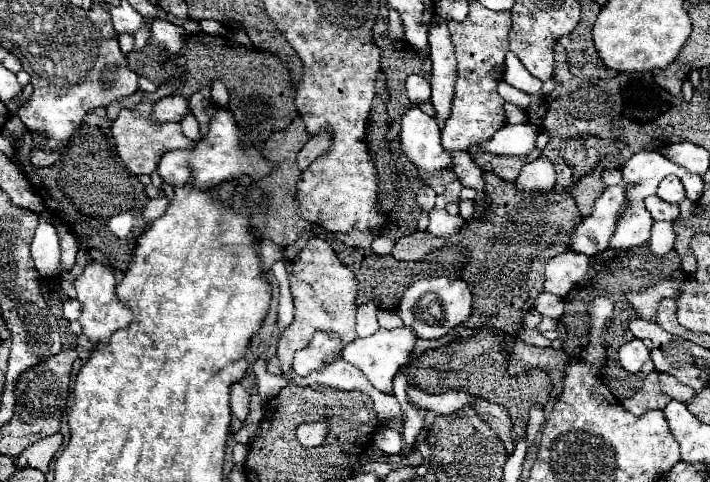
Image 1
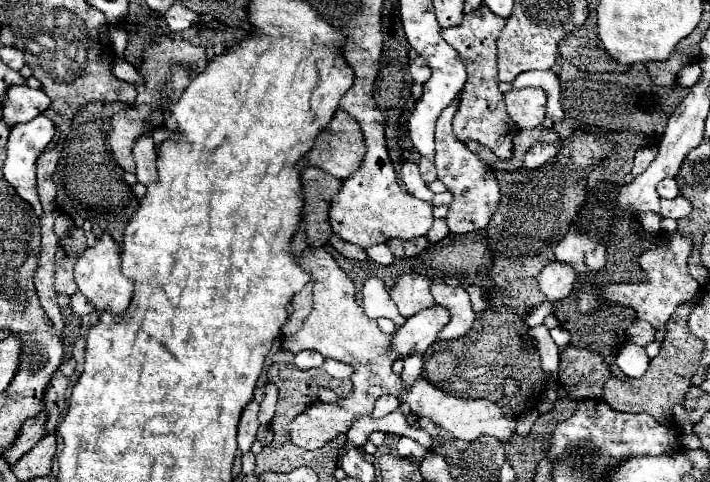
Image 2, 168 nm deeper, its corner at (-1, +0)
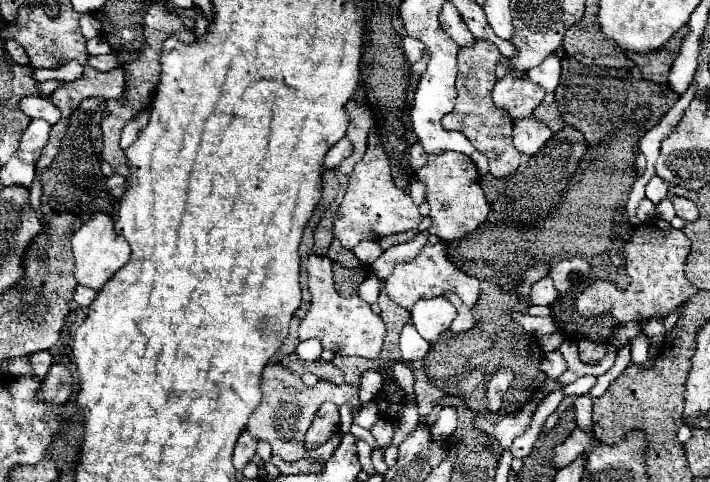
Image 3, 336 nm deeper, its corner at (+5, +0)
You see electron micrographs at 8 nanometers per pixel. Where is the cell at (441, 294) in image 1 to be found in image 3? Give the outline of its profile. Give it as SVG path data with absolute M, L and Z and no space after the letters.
M449 293L449 295L445 295L445 297L457 307L457 317L455 317L453 325L451 325L451 331L453 331L453 333L463 333L463 331L471 329L471 327L475 325L475 319L473 319L471 309L469 309L457 295L453 295L453 293Z

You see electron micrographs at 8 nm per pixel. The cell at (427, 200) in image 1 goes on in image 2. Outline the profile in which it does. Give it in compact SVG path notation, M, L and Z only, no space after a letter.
M425 157L419 161L419 171L421 171L421 177L423 177L425 185L429 185L429 183L433 183L433 181L437 179L437 173L435 173L435 165L433 165L433 161L429 161L429 159L425 159Z

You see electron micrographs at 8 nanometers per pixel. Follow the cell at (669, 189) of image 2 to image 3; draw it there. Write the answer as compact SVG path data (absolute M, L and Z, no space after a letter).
M653 175L651 181L645 185L645 197L647 197L653 205L661 203L661 201L667 197L667 193L669 193L669 183L667 183L665 179L661 179L659 175Z

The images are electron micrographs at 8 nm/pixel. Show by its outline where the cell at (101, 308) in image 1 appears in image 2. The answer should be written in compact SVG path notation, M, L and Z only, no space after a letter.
M103 235L101 239L97 239L95 247L87 247L75 265L75 283L79 291L93 305L97 315L109 311L115 317L115 321L123 319L123 311L127 311L133 295L133 283L121 273L119 267L121 267L119 249L109 235Z

